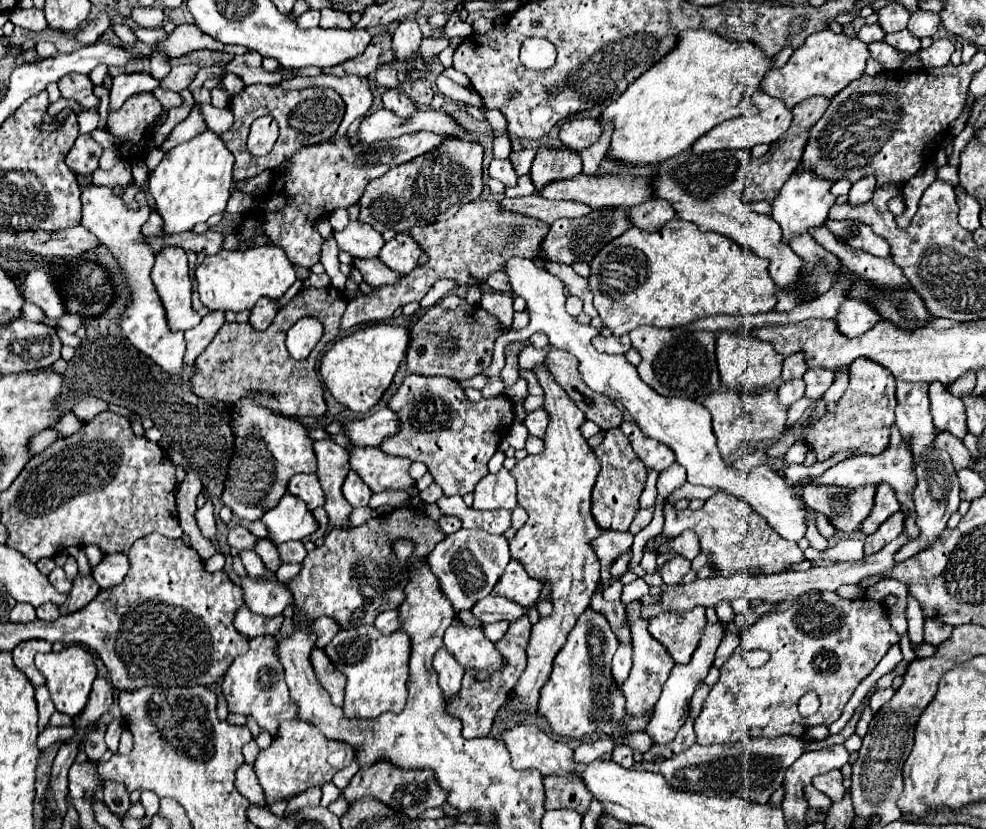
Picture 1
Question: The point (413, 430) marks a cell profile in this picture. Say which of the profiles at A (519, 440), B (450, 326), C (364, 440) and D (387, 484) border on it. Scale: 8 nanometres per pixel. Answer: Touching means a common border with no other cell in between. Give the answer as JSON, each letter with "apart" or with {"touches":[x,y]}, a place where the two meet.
{"A":{"touches":[508,430]},"B":{"touches":[435,375]},"C":{"touches":[399,425]},"D":{"touches":[395,455]}}

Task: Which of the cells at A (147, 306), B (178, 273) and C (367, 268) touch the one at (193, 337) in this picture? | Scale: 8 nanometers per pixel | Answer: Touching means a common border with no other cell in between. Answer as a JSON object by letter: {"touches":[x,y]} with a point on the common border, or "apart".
{"A":{"touches":[185,347]},"B":{"touches":[193,326]},"C":"apart"}

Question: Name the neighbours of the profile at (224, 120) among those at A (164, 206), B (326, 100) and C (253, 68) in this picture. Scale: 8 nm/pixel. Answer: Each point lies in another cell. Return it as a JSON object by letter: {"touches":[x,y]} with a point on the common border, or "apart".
{"A":{"touches":[212,130]},"B":{"touches":[232,122]},"C":"apart"}

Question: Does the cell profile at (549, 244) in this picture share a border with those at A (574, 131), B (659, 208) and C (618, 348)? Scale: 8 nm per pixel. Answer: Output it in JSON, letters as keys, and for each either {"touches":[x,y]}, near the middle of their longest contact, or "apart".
{"A":"apart","B":{"touches":[628,216]},"C":"apart"}

